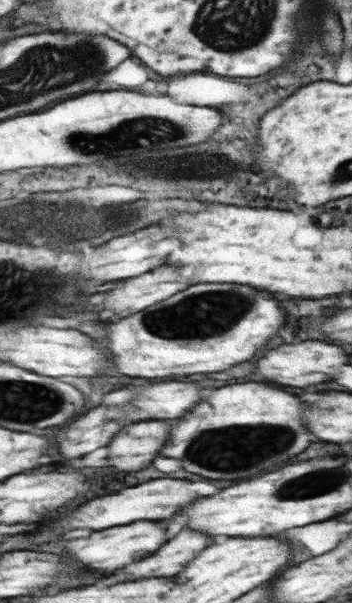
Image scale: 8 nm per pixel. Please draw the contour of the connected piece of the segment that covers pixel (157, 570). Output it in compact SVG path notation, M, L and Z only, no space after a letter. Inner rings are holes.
M184 529L166 545L162 545L152 557L146 557L138 563L126 565L126 581L136 581L144 577L172 577L184 569L202 549L214 543L214 537L200 531Z

